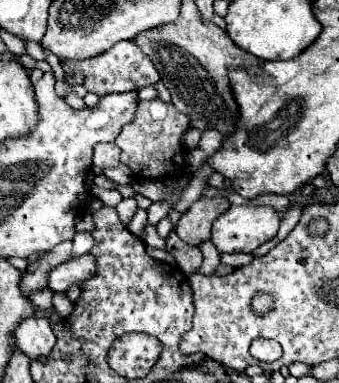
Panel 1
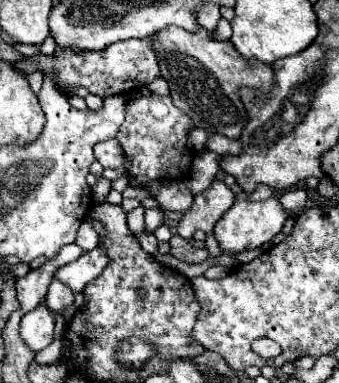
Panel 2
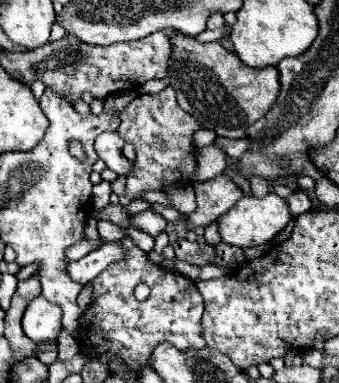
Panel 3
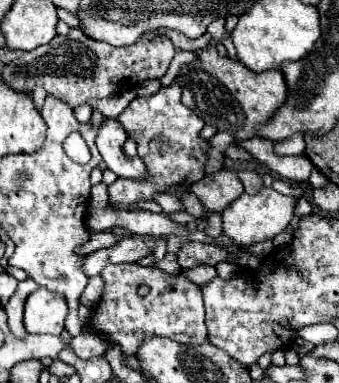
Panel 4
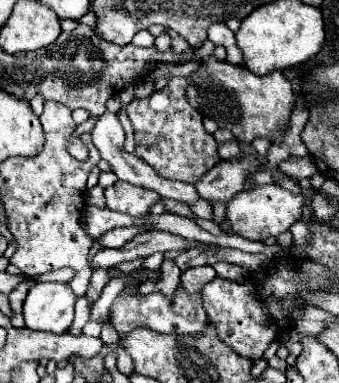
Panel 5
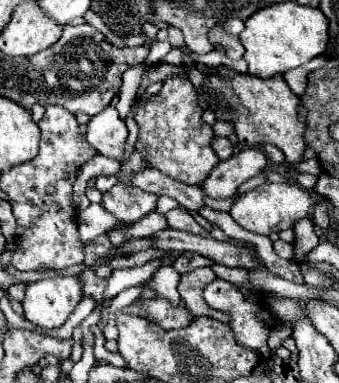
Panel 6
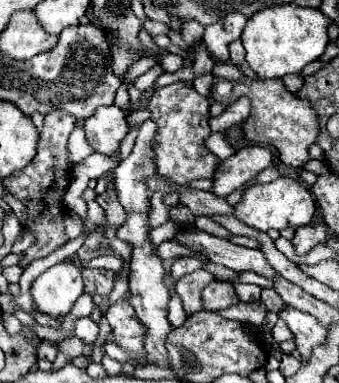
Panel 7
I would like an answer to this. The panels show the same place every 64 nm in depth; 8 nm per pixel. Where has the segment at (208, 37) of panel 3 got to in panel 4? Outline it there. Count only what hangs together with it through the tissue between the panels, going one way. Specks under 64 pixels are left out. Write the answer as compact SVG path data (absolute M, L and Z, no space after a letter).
M162 29L162 32L168 36L176 49L182 51L196 51L208 45L212 37L209 33L202 35L198 39L189 39L182 33L177 33L176 30Z

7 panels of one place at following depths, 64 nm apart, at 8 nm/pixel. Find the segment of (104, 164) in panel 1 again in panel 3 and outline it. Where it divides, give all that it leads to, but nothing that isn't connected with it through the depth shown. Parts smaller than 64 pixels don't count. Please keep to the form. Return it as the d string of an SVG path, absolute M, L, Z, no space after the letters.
M118 130L112 132L102 132L96 138L96 154L106 162L106 166L110 170L114 170L118 176L126 176L132 172L134 162L130 162L128 158L122 156L122 146L124 146L124 138L120 138Z

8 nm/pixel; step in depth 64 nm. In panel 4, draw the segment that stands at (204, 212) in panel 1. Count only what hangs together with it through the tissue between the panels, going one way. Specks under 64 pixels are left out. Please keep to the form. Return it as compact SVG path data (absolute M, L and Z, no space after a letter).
M220 168L192 184L192 192L202 200L208 214L222 212L230 202L234 202L242 192L244 186L232 168Z

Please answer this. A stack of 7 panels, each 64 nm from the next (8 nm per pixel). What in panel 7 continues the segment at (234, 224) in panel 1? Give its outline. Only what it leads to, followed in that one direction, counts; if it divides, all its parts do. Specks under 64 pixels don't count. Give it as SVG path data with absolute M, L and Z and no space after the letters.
M280 176L274 182L250 186L244 192L242 200L234 206L234 210L236 210L238 220L266 232L270 228L282 230L282 228L298 228L298 226L310 224L314 218L314 212L316 212L316 204L314 204L314 198L308 192L308 188L304 188L304 184L298 178Z

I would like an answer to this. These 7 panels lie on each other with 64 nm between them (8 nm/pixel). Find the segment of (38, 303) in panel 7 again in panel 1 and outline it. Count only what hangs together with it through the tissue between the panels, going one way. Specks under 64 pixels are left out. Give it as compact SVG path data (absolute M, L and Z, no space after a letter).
M30 316L16 328L14 332L18 340L18 348L28 354L30 358L38 358L42 354L50 354L50 350L56 344L56 336L52 332L52 324L48 318L42 316Z

